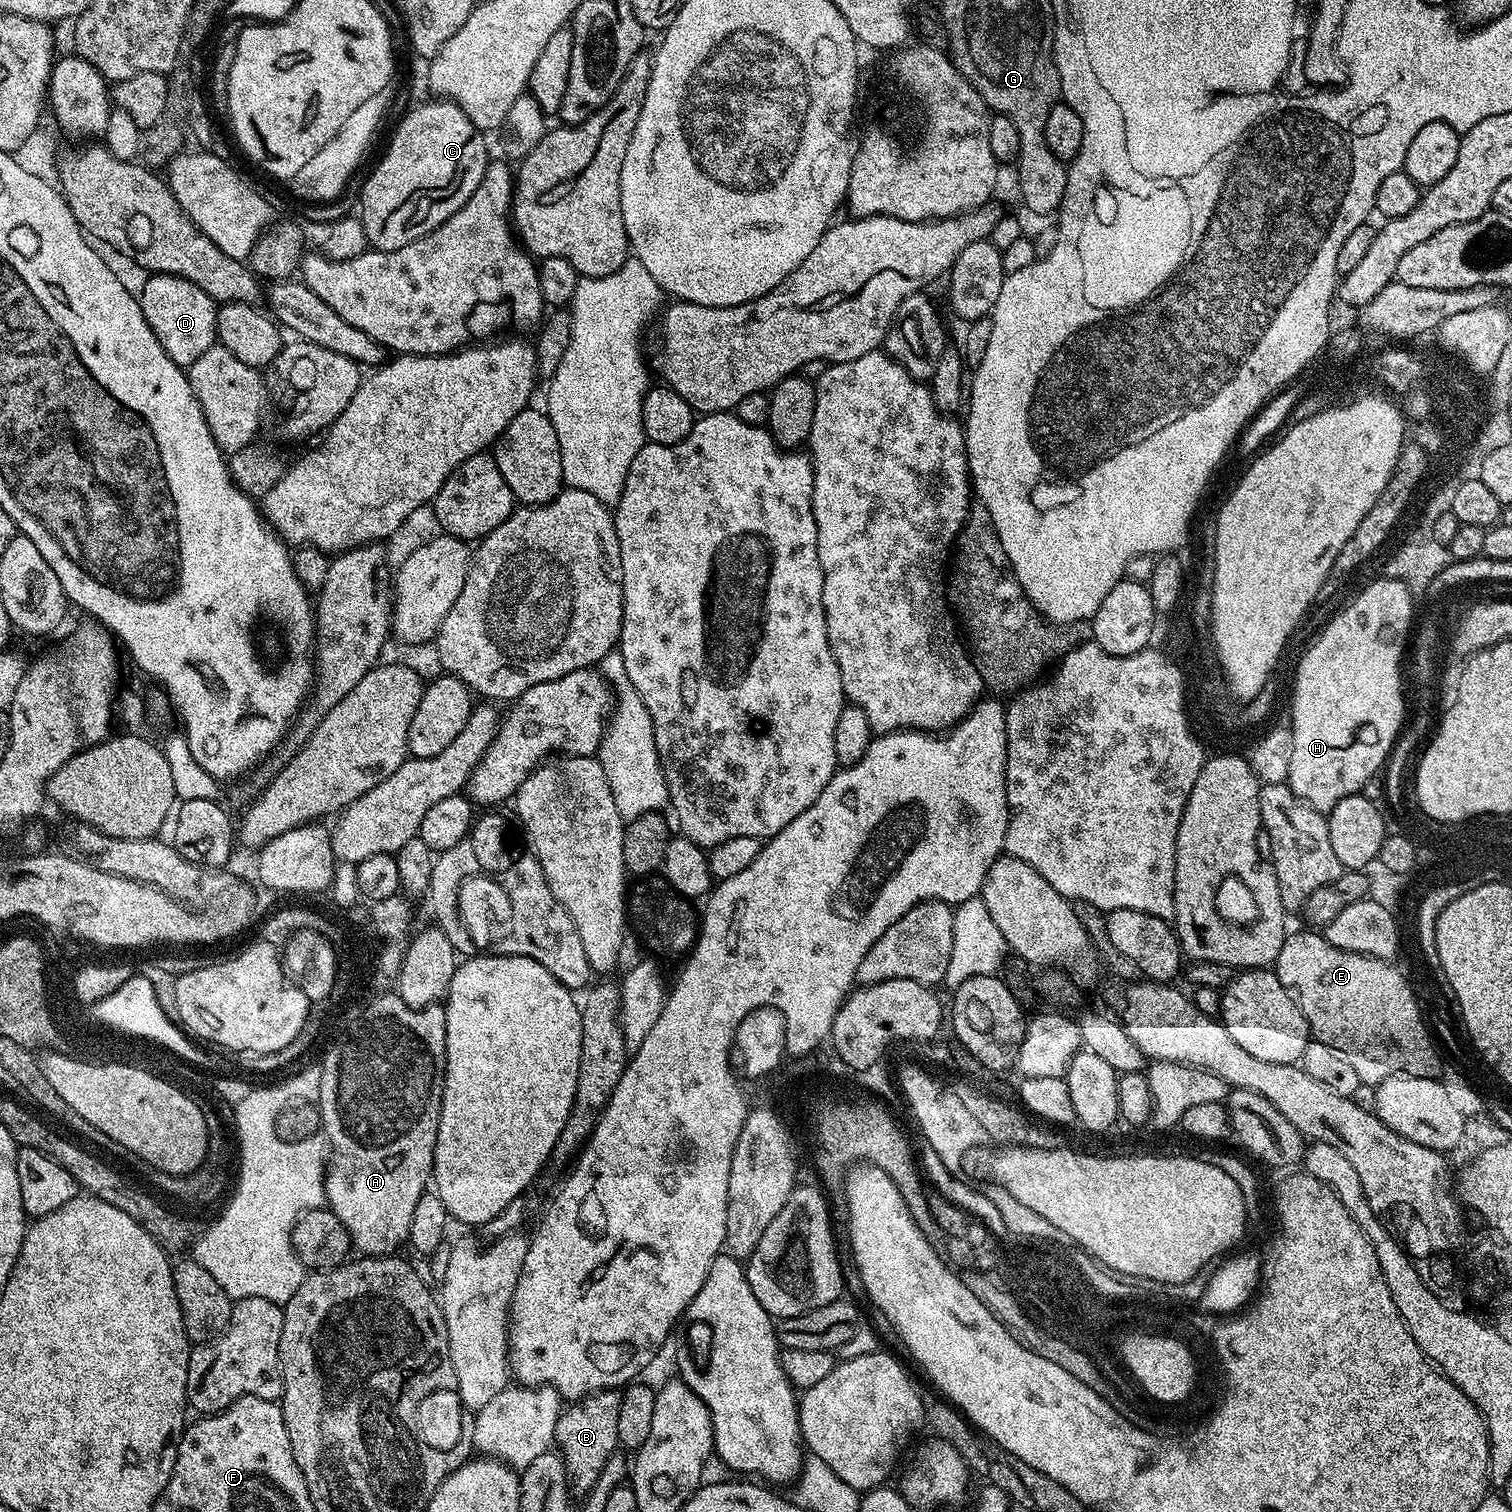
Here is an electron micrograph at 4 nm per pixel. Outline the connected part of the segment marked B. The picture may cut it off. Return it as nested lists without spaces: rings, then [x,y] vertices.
[[[605,1390],[592,1392],[589,1396],[581,1396],[579,1400],[571,1401],[561,1411],[556,1427],[555,1447],[564,1457],[569,1489],[577,1497],[583,1498],[598,1482],[598,1474],[602,1474],[602,1466],[610,1457],[617,1455],[620,1448],[618,1438],[618,1406],[620,1392]]]

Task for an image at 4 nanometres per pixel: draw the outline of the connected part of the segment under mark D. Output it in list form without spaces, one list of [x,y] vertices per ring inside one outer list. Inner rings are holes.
[[[152,274],[138,299],[150,330],[154,330],[158,342],[162,342],[162,350],[170,354],[178,367],[186,370],[217,343],[217,301],[212,300],[206,290],[194,286],[194,282],[181,276]]]

